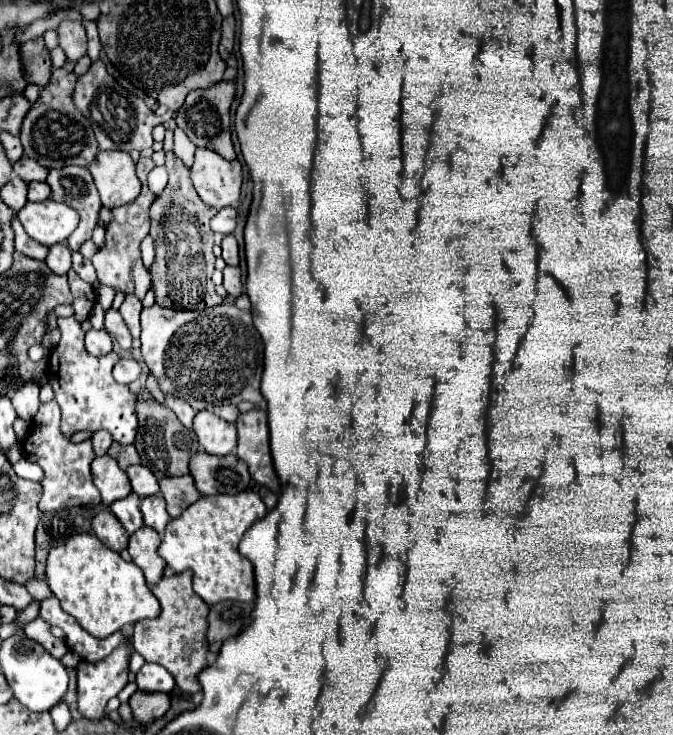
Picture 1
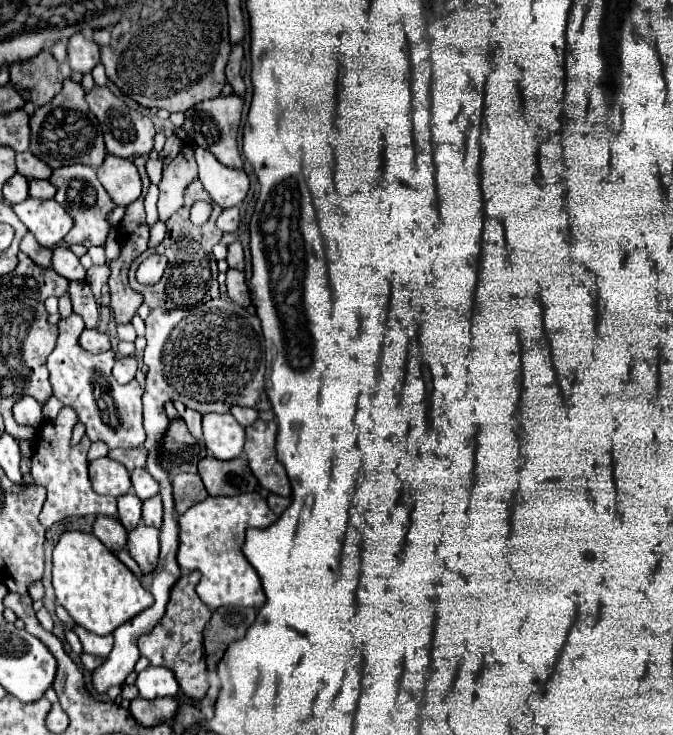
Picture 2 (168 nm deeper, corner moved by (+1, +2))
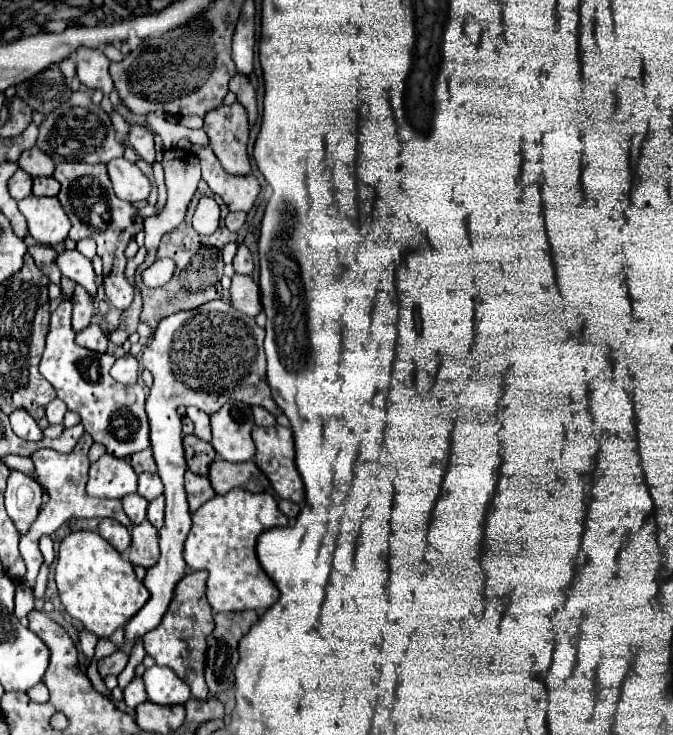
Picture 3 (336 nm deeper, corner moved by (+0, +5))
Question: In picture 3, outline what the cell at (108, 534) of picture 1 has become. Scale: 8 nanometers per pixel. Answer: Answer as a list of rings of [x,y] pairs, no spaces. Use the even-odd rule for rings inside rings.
[[[103,518],[99,522],[99,534],[117,550],[117,552],[125,552],[129,548],[129,528],[119,524],[113,518]]]

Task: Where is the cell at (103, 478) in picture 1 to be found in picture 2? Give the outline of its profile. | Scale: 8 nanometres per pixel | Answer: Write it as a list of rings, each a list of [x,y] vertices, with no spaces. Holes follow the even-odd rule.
[[[108,457],[90,463],[90,481],[98,495],[110,495],[110,491],[116,491],[116,495],[112,493],[110,497],[120,497],[132,487],[130,473],[126,471],[126,467]]]

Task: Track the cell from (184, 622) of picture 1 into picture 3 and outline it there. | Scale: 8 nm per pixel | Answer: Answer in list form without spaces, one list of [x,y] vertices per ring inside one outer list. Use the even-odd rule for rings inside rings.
[[[203,570],[185,574],[183,582],[175,586],[175,598],[171,600],[171,606],[163,616],[161,624],[143,636],[147,654],[153,656],[159,666],[171,668],[191,688],[191,694],[197,700],[205,700],[209,696],[203,668],[205,668],[207,636],[213,630],[213,612],[205,598],[205,582],[207,582],[207,572]]]

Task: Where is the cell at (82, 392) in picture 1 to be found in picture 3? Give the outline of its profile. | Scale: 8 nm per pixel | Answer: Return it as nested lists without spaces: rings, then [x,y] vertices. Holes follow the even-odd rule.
[[[61,300],[57,310],[51,312],[51,326],[47,334],[47,348],[41,358],[39,370],[53,384],[57,398],[61,398],[69,410],[81,416],[85,432],[93,436],[95,442],[107,448],[107,454],[125,458],[149,446],[149,424],[145,414],[145,390],[139,384],[125,386],[111,378],[109,368],[115,362],[111,354],[91,352],[75,344],[75,330],[71,324],[71,302]]]

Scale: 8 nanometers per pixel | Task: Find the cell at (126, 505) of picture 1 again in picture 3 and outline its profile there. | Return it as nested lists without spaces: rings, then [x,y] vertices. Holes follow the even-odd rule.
[[[137,492],[127,494],[127,496],[121,498],[121,504],[123,504],[123,510],[129,516],[129,520],[131,520],[133,526],[141,524],[145,520],[145,512],[147,512],[147,504],[149,502],[143,496],[139,496]]]

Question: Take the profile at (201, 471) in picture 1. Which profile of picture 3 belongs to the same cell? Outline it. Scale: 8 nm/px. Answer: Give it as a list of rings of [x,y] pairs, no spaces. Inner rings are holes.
[[[213,460],[209,464],[209,482],[217,494],[227,494],[233,488],[249,492],[263,492],[269,480],[255,466],[255,462],[225,462]]]

